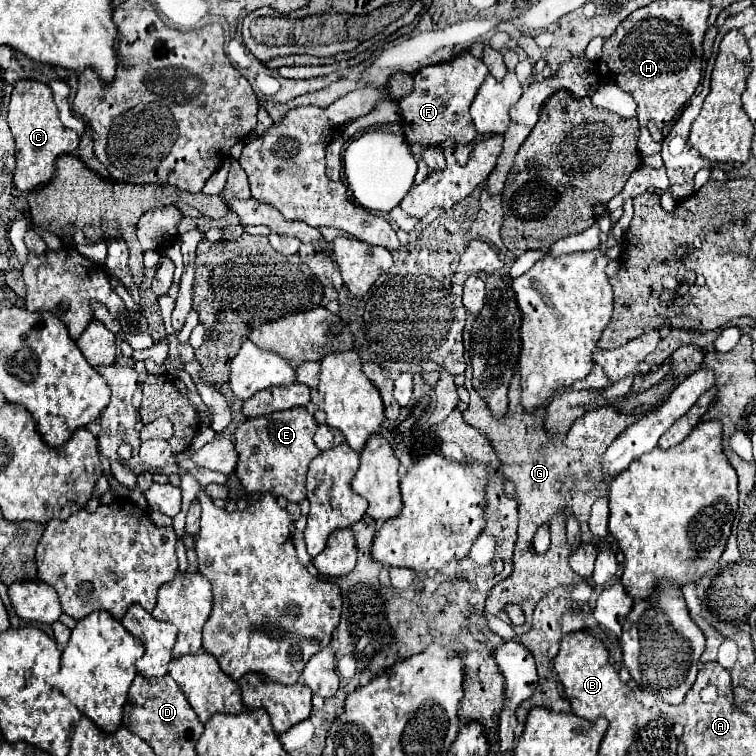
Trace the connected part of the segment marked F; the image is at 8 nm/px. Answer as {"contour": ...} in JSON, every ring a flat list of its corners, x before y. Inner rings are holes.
{"contour":[[461,52,449,62,425,66,415,72,413,92,397,102,401,108,401,128,405,140,419,146,443,146,447,140,453,140,453,146,473,142,477,132,469,116,469,106,485,76,487,66,471,52]]}

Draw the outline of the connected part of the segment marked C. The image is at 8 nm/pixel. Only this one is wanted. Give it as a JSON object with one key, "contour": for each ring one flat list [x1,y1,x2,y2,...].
{"contour":[[17,80,13,84,9,102,9,128,13,132,17,148,17,168,13,178,17,190,33,190,47,184,53,178,55,160,59,158,59,154,71,154,79,146,79,134,61,126,49,86,37,80]]}

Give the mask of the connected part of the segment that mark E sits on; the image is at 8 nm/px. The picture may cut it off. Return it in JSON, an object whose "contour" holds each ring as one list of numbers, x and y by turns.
{"contour":[[305,408,273,412,269,416,247,418,235,432,235,448,239,462,235,468,247,492,271,492,289,502,305,500,305,474,309,462,321,452,313,442,317,422]]}

